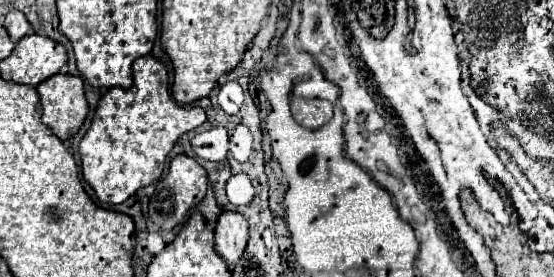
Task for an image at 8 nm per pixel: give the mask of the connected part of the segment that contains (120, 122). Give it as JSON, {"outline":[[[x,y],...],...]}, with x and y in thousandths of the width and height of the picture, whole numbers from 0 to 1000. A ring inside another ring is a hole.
{"outline":[[[253,202],[242,224],[242,303],[235,318],[199,318],[177,368],[170,433],[144,513],[148,628],[152,650],[170,679],[181,729],[217,736],[231,722],[249,679],[282,657],[300,599],[300,563],[329,484],[368,448],[372,412],[361,383],[325,383],[303,332],[303,245],[278,202]]]}

